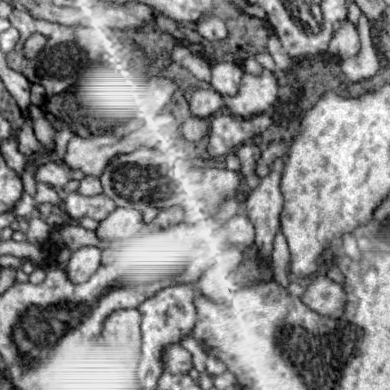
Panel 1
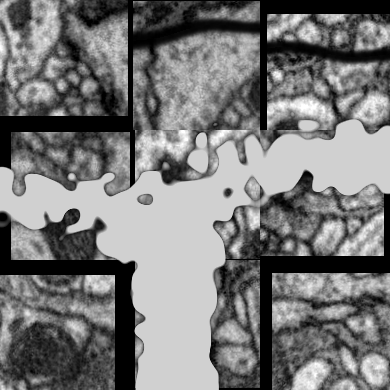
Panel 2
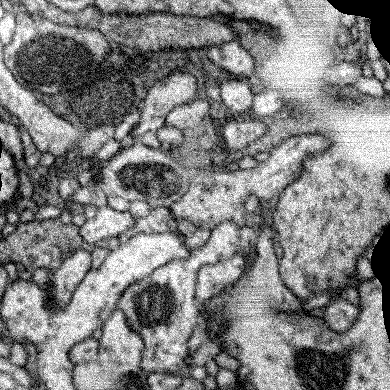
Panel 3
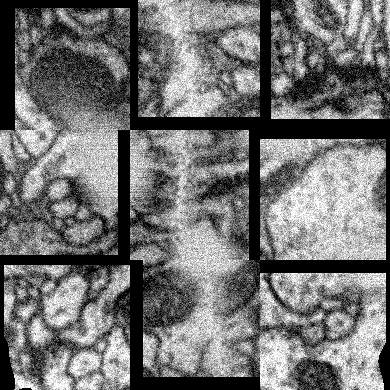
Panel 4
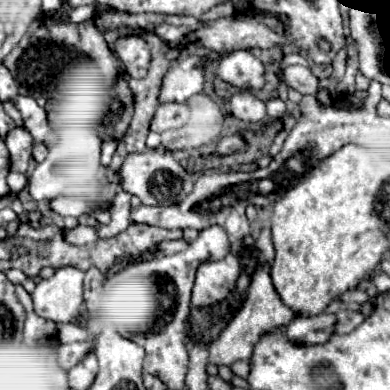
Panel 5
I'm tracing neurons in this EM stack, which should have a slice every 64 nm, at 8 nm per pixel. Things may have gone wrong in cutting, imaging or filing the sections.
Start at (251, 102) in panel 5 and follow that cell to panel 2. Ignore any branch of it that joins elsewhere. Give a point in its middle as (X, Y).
(374, 369)

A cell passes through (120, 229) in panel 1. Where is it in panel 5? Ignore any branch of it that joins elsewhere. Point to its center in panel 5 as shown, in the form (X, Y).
(82, 235)

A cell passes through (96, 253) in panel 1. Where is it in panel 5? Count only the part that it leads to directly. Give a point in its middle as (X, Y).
(61, 299)

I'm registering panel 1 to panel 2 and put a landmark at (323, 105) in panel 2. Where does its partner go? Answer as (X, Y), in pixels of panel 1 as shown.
(193, 242)

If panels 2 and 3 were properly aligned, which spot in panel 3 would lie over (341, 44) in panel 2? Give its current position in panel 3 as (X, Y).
(203, 144)

